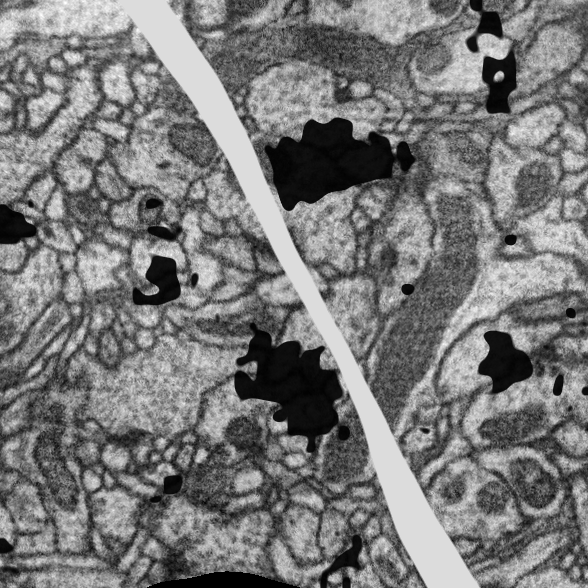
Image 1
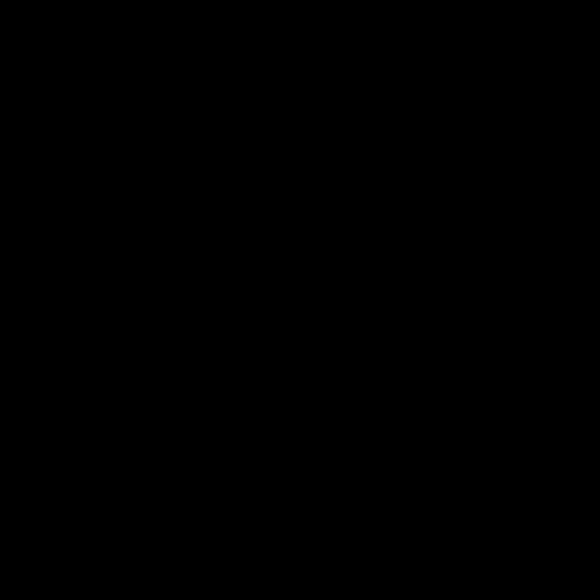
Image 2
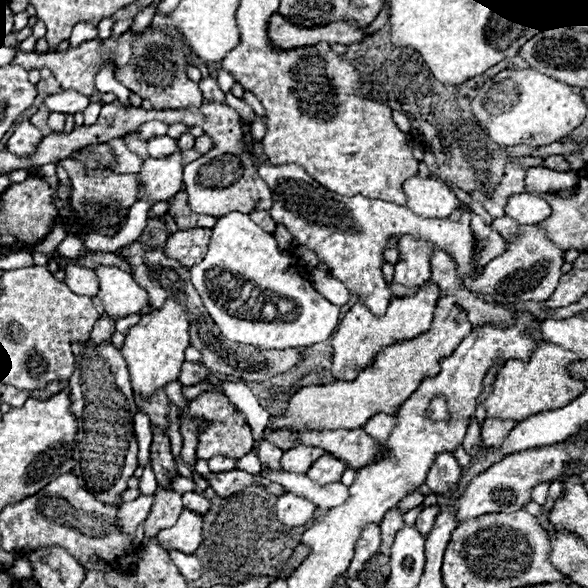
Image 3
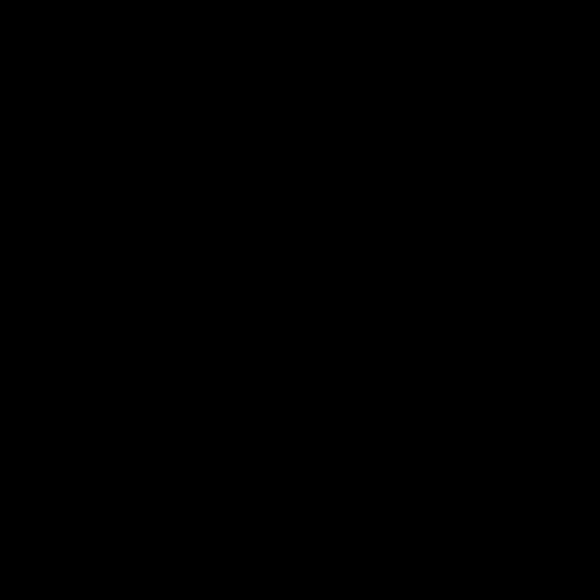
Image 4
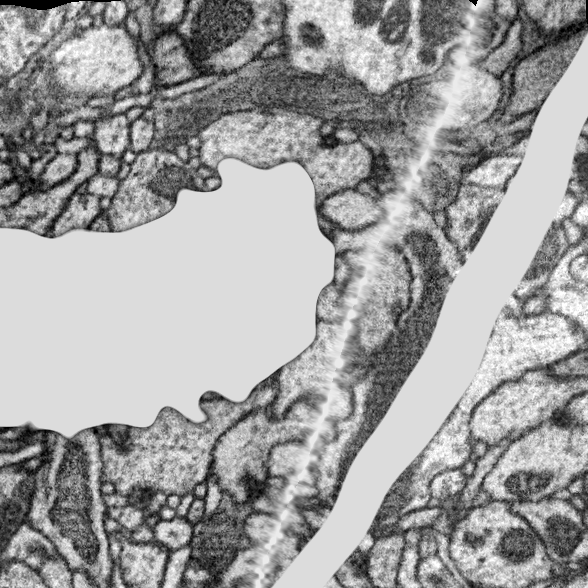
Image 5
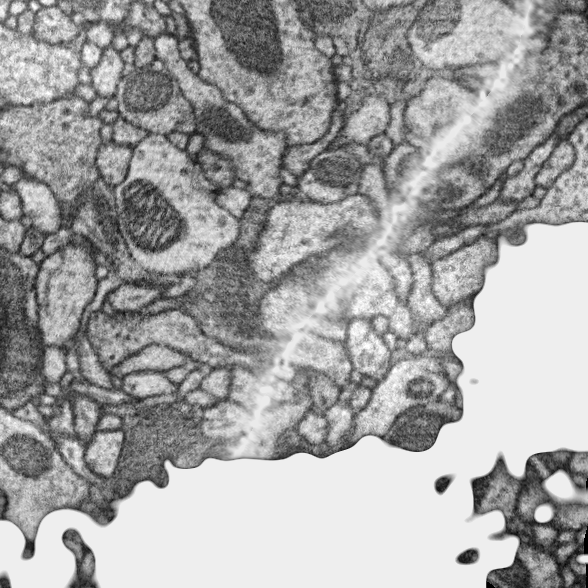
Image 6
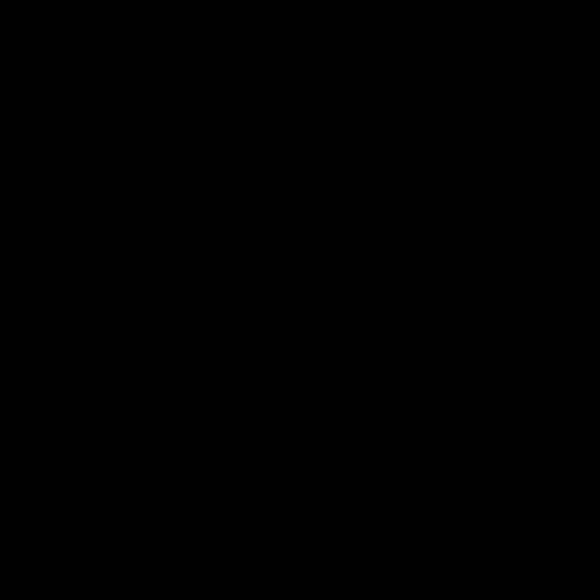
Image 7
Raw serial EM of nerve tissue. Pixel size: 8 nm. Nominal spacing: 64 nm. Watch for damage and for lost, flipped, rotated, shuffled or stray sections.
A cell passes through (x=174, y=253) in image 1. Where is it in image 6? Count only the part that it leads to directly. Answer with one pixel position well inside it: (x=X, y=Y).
(x=67, y=282)

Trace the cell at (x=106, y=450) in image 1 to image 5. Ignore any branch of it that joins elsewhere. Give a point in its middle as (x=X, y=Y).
(x=129, y=517)

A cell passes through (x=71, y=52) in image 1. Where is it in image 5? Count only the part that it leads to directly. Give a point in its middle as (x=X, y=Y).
(x=82, y=128)

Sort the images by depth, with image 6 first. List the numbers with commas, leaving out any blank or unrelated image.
6, 3, 5, 1

